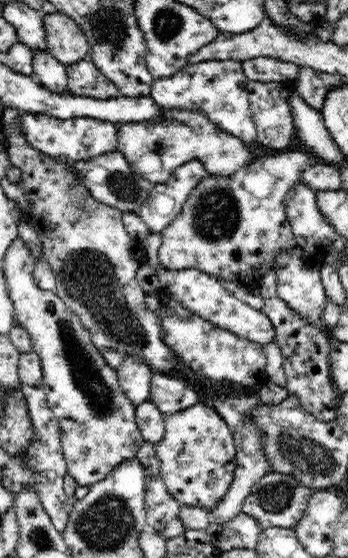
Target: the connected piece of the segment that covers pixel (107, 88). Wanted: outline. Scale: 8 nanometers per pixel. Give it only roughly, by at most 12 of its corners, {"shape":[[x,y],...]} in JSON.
{"shape":[[90,60],[67,66],[68,92],[96,99],[120,97]]}

